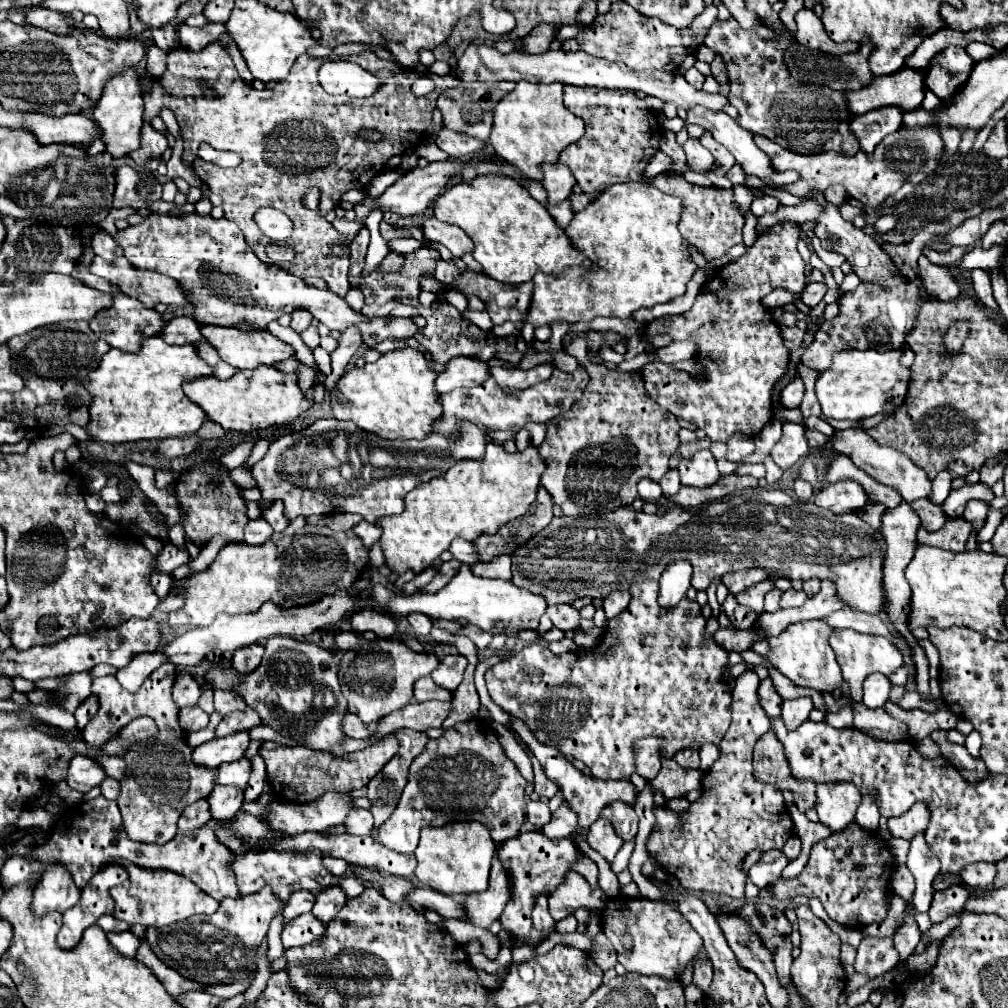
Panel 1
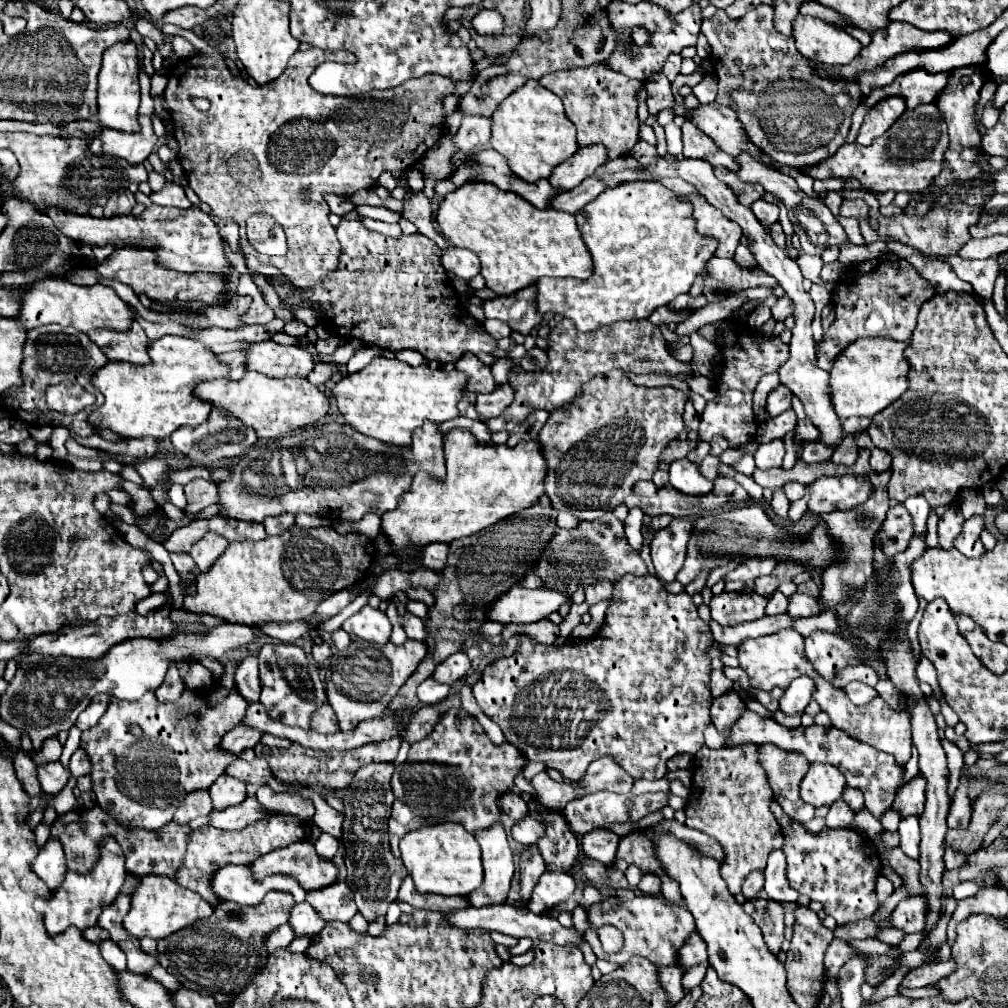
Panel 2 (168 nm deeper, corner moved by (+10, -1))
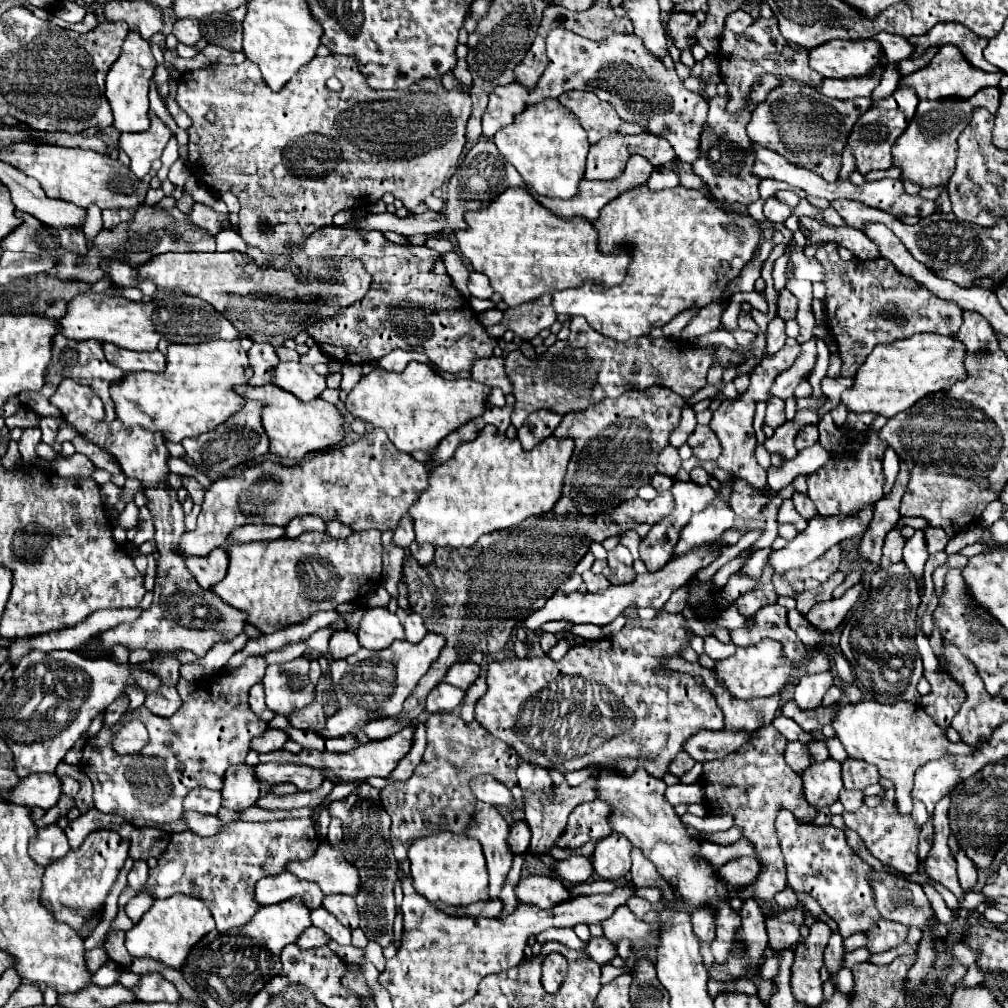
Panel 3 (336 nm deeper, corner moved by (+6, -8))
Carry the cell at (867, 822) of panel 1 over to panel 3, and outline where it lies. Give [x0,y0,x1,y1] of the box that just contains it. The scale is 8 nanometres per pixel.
[840,789,864,811]

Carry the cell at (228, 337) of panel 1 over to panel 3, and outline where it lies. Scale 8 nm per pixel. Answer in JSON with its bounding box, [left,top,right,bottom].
[272,361,326,401]

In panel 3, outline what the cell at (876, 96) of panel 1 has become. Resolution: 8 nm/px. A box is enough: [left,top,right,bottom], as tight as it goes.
[898,47,1002,101]

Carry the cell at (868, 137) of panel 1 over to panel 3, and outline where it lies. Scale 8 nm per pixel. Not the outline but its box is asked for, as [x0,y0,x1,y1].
[848,87,918,173]

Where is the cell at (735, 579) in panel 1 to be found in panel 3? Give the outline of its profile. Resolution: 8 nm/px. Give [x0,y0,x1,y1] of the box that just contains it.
[768,507,872,573]

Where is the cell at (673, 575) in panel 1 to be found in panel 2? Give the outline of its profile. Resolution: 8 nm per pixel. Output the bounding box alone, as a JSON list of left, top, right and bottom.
[650,520,694,582]

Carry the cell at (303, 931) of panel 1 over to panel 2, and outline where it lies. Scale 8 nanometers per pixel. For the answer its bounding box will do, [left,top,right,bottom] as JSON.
[290,902,326,936]

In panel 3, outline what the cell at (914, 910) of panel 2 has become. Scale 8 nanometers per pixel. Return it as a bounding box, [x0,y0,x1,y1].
[866,919,908,953]

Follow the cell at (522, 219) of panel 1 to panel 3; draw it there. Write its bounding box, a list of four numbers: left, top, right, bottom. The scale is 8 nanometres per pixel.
[456,189,630,307]

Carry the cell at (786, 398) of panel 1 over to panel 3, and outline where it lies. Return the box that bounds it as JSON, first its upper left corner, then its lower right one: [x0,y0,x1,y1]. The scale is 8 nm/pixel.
[764,397,786,429]

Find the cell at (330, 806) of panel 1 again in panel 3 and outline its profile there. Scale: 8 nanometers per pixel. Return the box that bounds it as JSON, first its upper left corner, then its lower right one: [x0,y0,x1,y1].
[186,815,224,837]

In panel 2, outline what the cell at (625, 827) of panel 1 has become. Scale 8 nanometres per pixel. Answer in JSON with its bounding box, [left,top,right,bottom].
[564,792,668,836]

